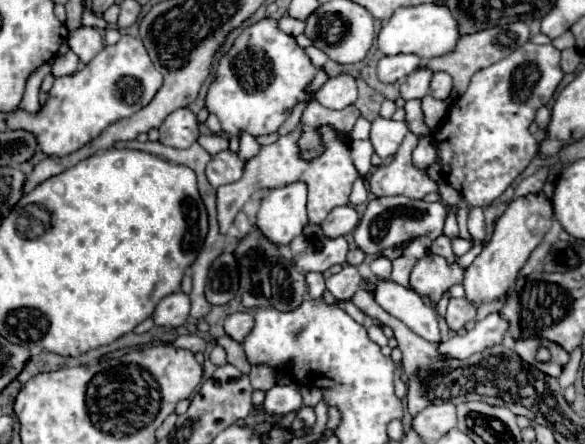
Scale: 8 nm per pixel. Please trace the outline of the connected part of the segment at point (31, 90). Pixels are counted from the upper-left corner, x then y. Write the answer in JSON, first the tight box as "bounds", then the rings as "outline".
{"bounds":[20,64,50,112],"outline":[[[42,64],[42,68],[38,68],[30,78],[28,78],[28,84],[26,84],[26,90],[24,90],[24,98],[20,102],[20,108],[26,110],[26,112],[36,112],[40,110],[40,102],[38,102],[38,92],[40,92],[40,84],[42,80],[50,74],[50,64]]]}

